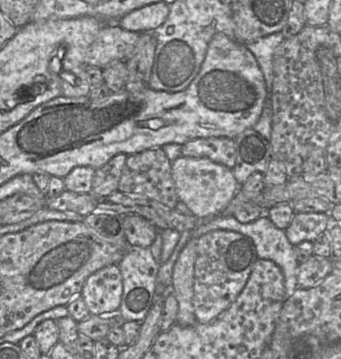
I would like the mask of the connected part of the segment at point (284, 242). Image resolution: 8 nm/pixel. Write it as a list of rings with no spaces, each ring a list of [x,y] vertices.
[[[264,212],[257,220],[250,223],[241,223],[234,216],[214,216],[196,229],[180,232],[180,239],[173,253],[180,253],[190,239],[198,239],[201,235],[215,230],[235,231],[251,238],[256,247],[258,258],[271,260],[275,262],[282,270],[285,279],[286,299],[288,299],[298,288],[297,274],[299,262],[296,258],[295,246],[292,245],[287,239],[285,230],[275,226],[269,219],[268,215]]]

